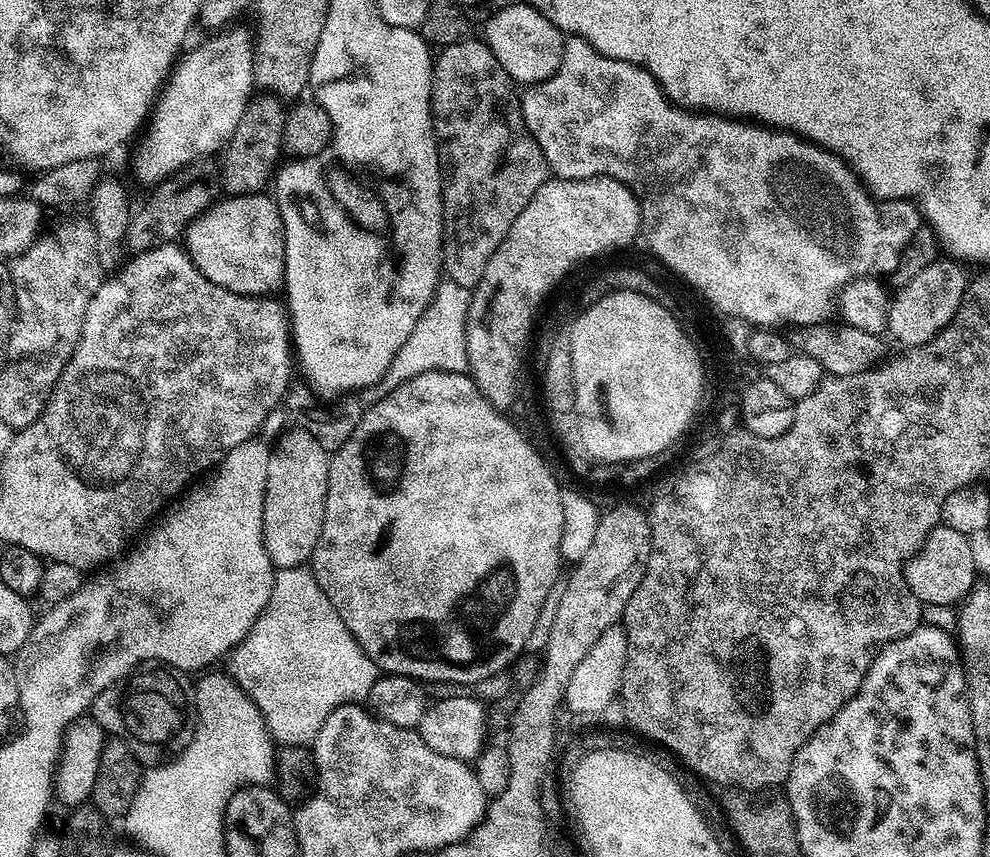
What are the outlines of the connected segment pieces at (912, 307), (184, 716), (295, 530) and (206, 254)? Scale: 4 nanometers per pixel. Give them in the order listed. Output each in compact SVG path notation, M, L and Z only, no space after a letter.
M952 258L936 259L921 273L915 274L891 297L888 306L887 335L892 335L905 349L917 348L930 342L954 318L968 289L969 273L964 273L965 265Z
M148 666L127 677L122 694L118 696L120 732L115 739L126 742L141 765L161 765L180 755L191 742L197 717L190 684L184 680L187 679L181 673L167 666Z
M297 426L273 445L263 502L263 542L278 570L301 567L311 559L325 518L329 462L330 454L318 440Z
M229 195L221 199L188 225L182 244L196 269L210 282L226 290L243 296L263 296L275 293L275 288L277 291L281 287L284 279L284 227L271 195Z

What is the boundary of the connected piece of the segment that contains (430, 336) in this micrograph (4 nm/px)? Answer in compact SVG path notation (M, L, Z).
M444 278L436 287L436 294L430 306L422 314L418 326L402 342L402 350L394 354L394 362L380 379L374 389L376 400L386 398L389 392L410 382L418 374L427 372L468 372L468 355L466 354L466 326L472 293L466 286L458 286L458 282Z

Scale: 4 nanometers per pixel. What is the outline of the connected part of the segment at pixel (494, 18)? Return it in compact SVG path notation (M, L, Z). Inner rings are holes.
M527 2L508 4L505 8L497 7L487 19L482 39L494 54L494 58L502 62L506 74L517 85L536 84L539 80L545 80L555 74L562 62L566 36L559 28L555 28L537 8L530 7Z

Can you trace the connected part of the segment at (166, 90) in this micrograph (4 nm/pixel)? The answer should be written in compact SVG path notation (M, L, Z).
M236 27L209 35L205 44L189 47L175 61L151 113L152 126L136 162L138 176L147 186L159 184L195 160L215 157L234 134L242 110L254 95L256 82L253 33Z

